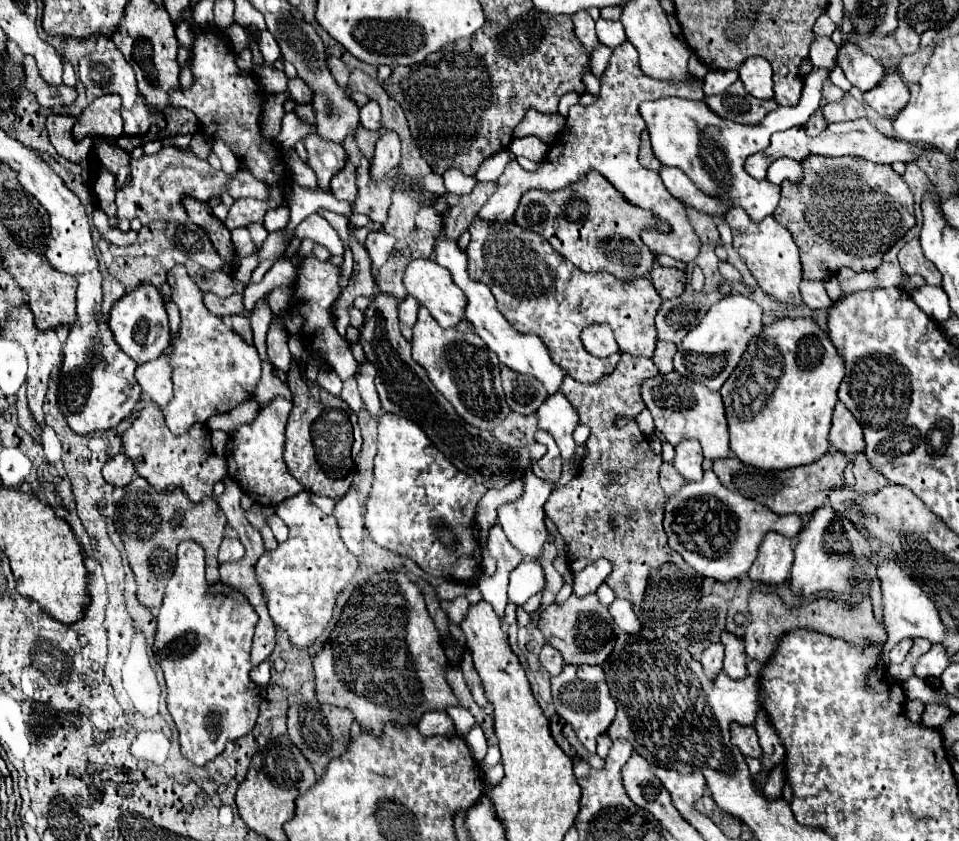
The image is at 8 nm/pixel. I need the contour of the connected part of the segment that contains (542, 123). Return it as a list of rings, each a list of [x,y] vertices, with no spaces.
[[[530,109],[526,117],[516,125],[513,131],[514,138],[522,138],[524,135],[536,135],[542,141],[549,144],[555,142],[560,133],[565,129],[565,118],[558,115],[542,115],[536,109]]]

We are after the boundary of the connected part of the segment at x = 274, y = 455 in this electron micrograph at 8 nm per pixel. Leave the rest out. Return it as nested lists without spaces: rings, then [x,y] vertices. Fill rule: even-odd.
[[[274,397],[268,405],[260,407],[256,419],[248,425],[240,425],[232,435],[228,435],[226,443],[226,463],[228,475],[240,485],[242,493],[248,495],[254,503],[276,507],[284,499],[298,495],[304,487],[288,473],[286,463],[282,459],[284,451],[284,427],[282,419],[288,419],[292,409],[292,401],[284,397]]]

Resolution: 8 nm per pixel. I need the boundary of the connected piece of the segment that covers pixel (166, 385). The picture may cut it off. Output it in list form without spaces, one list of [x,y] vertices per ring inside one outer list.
[[[168,343],[168,351],[160,355],[160,359],[154,359],[152,363],[140,363],[136,369],[136,379],[144,391],[146,397],[156,401],[156,405],[166,407],[166,403],[172,397],[172,347]]]

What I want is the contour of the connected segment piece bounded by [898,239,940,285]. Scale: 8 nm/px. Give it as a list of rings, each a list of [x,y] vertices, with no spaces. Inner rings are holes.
[[[918,239],[908,241],[904,245],[904,249],[900,251],[898,259],[900,259],[900,265],[902,265],[906,275],[916,275],[918,273],[926,279],[928,285],[940,285],[940,271],[932,265],[932,261],[926,259]]]

